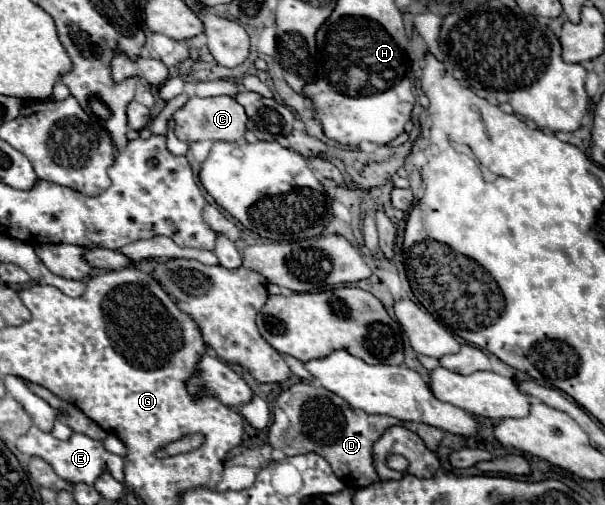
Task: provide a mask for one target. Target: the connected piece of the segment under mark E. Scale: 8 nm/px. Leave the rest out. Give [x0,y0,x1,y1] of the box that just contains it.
[18,427,126,485]

